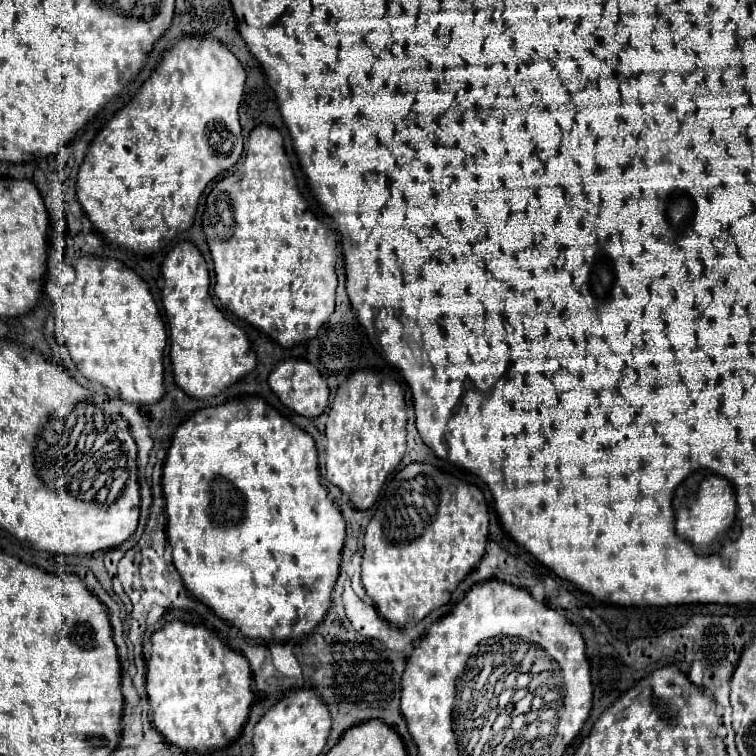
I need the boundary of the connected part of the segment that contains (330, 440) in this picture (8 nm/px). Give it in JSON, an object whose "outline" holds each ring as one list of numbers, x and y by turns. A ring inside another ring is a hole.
{"outline":[[359,370,351,378,343,382,343,386,337,390,337,396,333,398,329,416,327,416,327,478,341,488,349,496,349,500,355,504,357,510,369,510,373,502,377,500,389,475,399,466,399,462,405,456,405,398,403,390,398,382,385,376,377,370]]}

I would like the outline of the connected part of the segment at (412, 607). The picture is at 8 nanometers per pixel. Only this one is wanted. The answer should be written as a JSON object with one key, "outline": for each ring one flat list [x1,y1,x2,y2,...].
{"outline":[[409,464,397,472,383,488,377,510,365,530,361,582,373,598,375,608,391,626,405,628,409,622,421,622,433,610,445,606,459,582,479,564,489,538,489,514,483,492,431,464]]}

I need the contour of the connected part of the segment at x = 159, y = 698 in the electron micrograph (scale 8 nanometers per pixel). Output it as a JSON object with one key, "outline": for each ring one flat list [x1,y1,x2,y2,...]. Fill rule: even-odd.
{"outline":[[185,622,165,624,151,638,151,658,147,662,147,698,151,706,151,720,157,732,169,744,187,752,213,752,227,748,241,736,251,710,253,690,249,662,241,652,227,648,221,638,203,626]]}

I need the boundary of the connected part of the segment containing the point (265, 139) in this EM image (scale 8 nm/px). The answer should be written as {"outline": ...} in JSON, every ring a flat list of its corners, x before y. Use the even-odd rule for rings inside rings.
{"outline":[[259,124,251,132,237,170,225,180,213,184,213,190,207,196,203,230,215,264,213,292,225,310,261,328,283,348,315,338,319,328,335,310,335,232,307,212,307,204,299,196,297,180,287,160,279,130]]}

